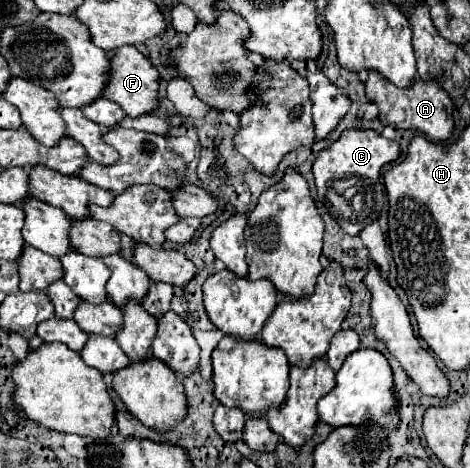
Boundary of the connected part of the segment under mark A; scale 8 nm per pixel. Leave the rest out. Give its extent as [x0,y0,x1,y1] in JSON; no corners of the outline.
[366,73,454,141]

